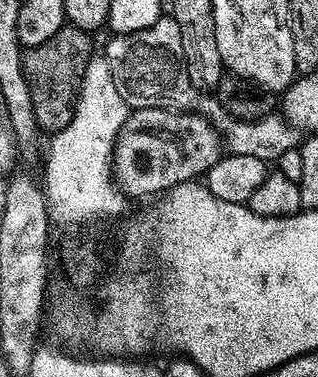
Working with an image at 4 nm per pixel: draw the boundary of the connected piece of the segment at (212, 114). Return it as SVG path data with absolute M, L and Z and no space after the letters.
M162 16L155 20L155 24L151 24L151 28L110 37L110 42L103 50L103 57L111 68L111 80L115 80L115 88L119 88L119 96L123 96L130 111L159 108L200 114L202 118L209 119L221 139L222 147L228 153L255 156L266 164L276 163L283 152L298 145L298 133L276 113L254 122L244 122L233 118L231 112L227 112L227 108L223 108L212 93L196 90L185 71L186 61L179 53L178 32L179 24L175 24L172 16Z

